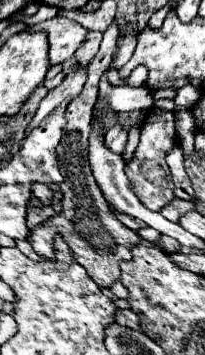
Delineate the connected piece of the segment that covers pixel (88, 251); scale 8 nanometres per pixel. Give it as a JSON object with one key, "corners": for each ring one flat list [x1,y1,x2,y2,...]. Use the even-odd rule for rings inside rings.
{"corners":[[114,20,108,30,104,32,102,44,98,54,92,58,88,64,88,80,82,88,82,92,70,102,66,110,66,128,58,146,58,158,60,158,60,168,62,168,62,214,56,218,48,218,46,222,40,224,40,230,34,228,30,234,32,248,38,256,52,260,54,258,54,236,62,236,62,240,68,244,72,250,76,262,86,268,88,276,100,286,100,288,110,288,116,280,120,280,120,262,130,260,130,246,144,242,134,230,122,226,118,218,112,214,108,202,104,200,92,172,88,166,88,136,90,136,90,124,92,124,92,108,98,100,98,80,104,74,104,70,110,68,112,58,114,58,114,48,118,44,118,22]]}

